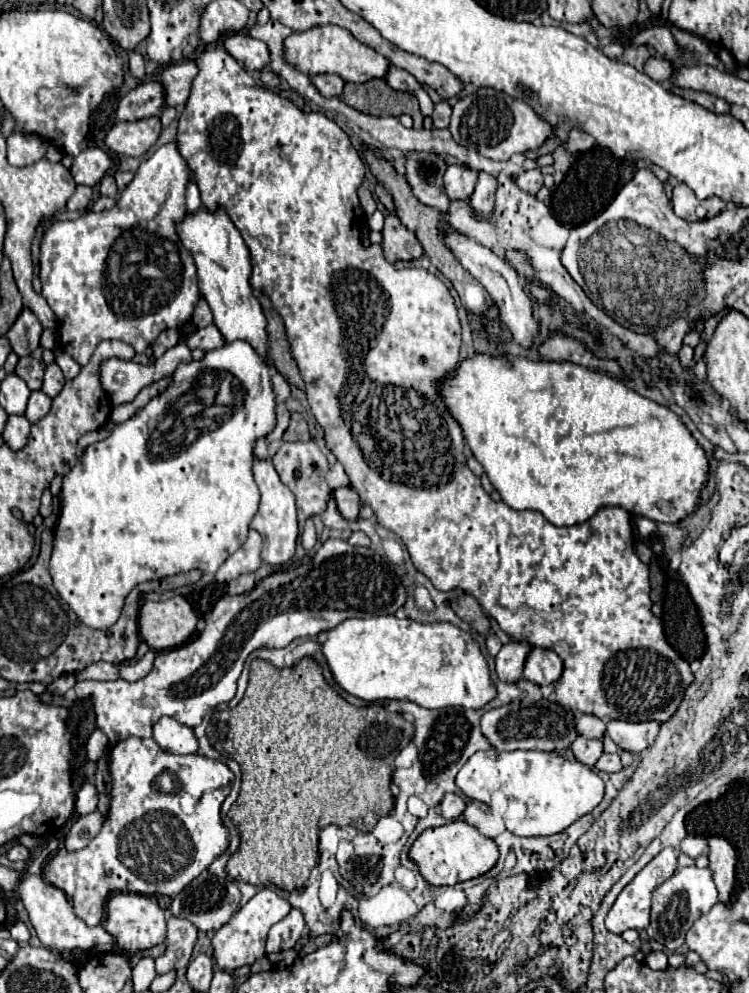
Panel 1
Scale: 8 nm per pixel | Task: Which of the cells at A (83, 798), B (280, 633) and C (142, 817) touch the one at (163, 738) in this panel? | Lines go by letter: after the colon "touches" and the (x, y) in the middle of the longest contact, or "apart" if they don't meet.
A: apart
B: touches (171, 718)
C: touches (169, 751)

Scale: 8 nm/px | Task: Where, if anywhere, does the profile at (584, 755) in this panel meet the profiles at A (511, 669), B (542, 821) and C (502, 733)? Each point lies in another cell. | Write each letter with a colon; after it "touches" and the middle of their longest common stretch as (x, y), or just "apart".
A: apart
B: touches (582, 763)
C: touches (572, 742)

